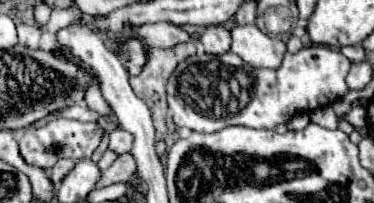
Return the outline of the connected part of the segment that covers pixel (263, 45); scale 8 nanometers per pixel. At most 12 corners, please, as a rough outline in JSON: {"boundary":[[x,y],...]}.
{"boundary":[[255,23],[233,25],[231,51],[253,67],[279,67],[285,43]]}

